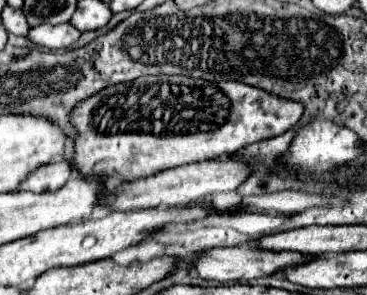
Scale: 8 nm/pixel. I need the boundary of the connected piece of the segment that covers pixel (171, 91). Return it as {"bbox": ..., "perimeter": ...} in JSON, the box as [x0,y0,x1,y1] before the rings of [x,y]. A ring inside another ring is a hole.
{"bbox":[72,76,304,180],"perimeter":[[[142,76],[134,82],[108,86],[100,94],[84,100],[72,110],[72,122],[78,128],[74,142],[74,162],[78,174],[112,174],[118,180],[146,178],[156,172],[184,166],[190,162],[212,160],[222,154],[236,154],[238,150],[284,134],[294,128],[304,114],[304,104],[280,98],[266,90],[258,90],[244,82],[204,82],[188,76]]]}

